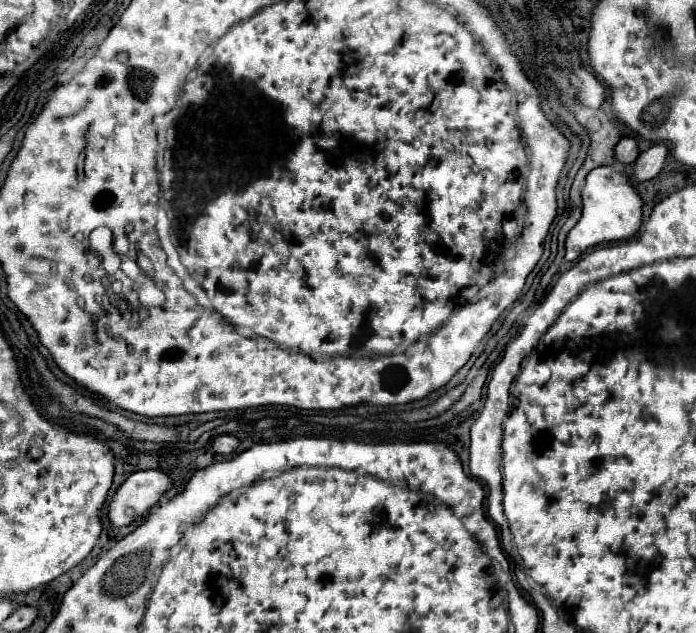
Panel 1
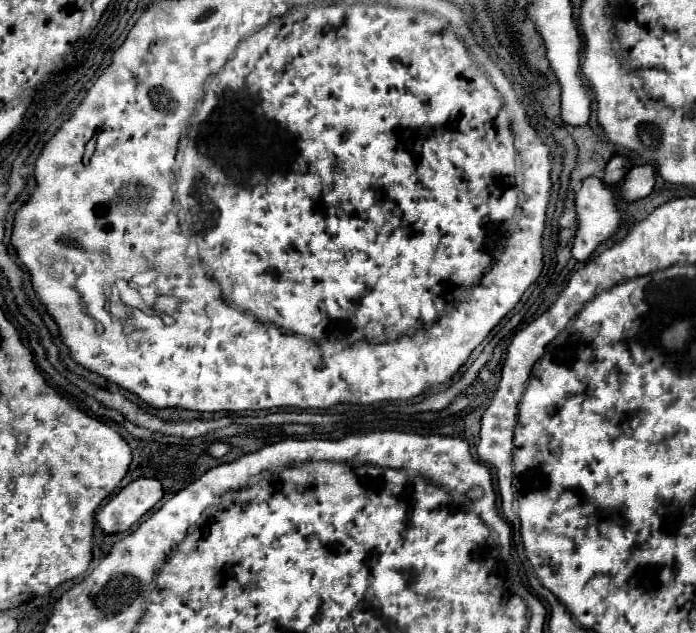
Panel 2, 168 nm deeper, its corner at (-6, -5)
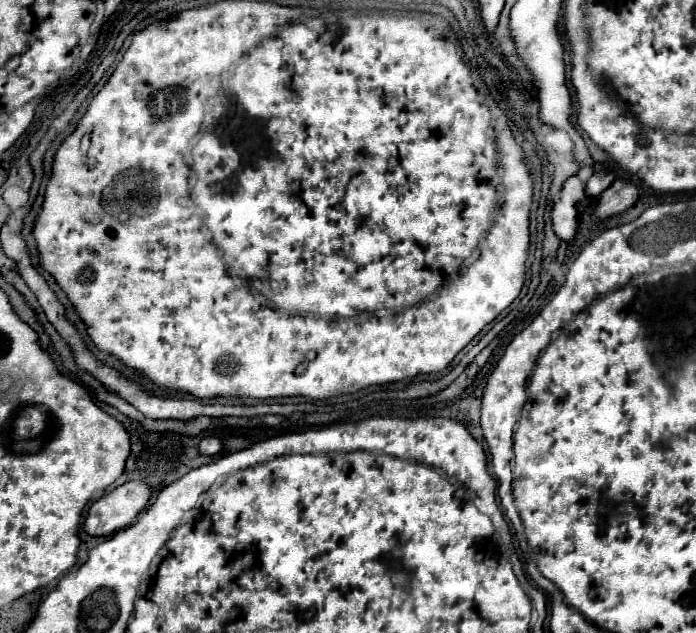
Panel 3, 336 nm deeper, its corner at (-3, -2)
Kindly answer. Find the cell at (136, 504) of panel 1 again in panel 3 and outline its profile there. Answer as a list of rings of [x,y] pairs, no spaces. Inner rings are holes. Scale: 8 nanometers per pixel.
[[[144,481],[124,483],[102,499],[94,501],[84,521],[88,535],[110,535],[128,527],[150,501],[150,487]]]

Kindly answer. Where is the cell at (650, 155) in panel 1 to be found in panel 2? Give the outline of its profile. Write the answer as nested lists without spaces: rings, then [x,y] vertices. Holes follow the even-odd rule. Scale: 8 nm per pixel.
[[[651,164],[633,166],[621,182],[619,196],[627,202],[635,202],[649,196],[653,186],[655,186],[655,168]]]

